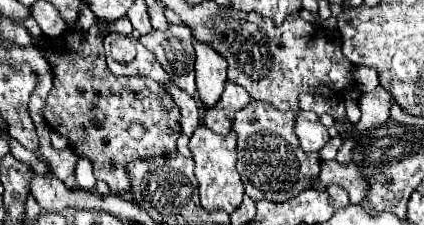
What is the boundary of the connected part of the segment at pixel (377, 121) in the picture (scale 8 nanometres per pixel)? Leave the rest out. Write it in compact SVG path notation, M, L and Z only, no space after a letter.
M379 85L375 91L363 93L357 99L359 111L361 111L361 119L357 121L355 129L357 131L367 131L373 127L381 127L389 121L389 109L391 109L391 99L389 93Z

